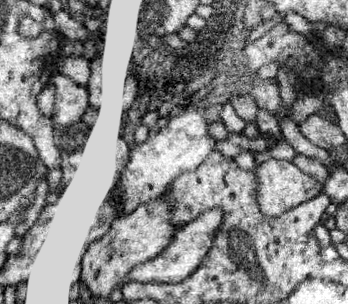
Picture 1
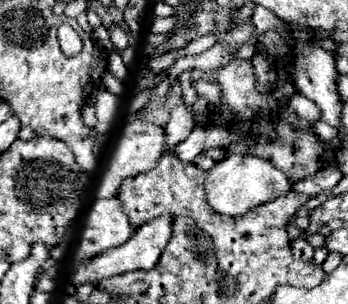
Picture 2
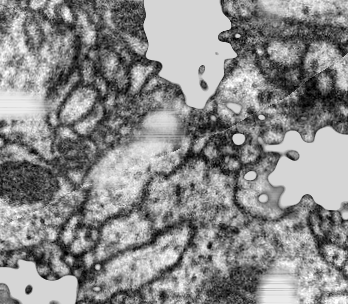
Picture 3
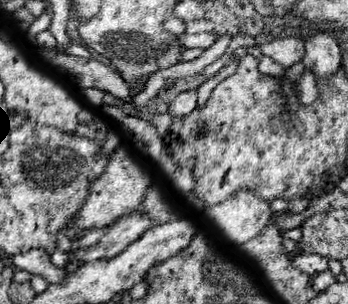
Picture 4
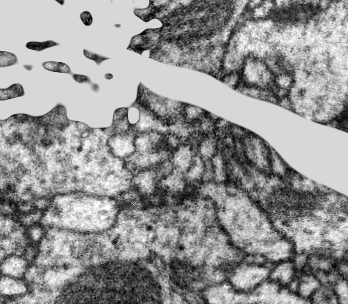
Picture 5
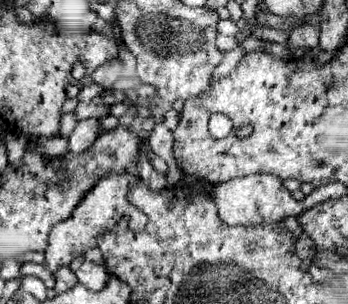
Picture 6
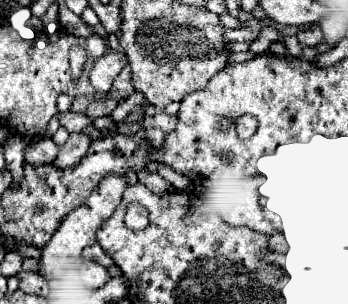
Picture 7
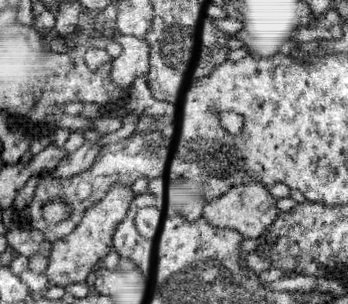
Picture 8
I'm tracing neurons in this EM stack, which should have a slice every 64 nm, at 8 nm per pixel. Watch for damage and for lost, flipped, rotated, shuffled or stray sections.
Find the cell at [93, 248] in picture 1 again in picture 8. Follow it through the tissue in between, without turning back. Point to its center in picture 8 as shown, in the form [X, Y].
[109, 283]

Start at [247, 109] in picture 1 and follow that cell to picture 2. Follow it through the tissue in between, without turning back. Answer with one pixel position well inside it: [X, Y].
[207, 89]

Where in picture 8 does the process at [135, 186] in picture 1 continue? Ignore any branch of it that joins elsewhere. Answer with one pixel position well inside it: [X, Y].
[72, 259]

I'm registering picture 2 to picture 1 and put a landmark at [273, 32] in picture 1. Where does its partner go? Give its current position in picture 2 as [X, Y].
[244, 22]

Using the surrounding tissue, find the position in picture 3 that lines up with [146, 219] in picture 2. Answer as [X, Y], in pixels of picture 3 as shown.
[176, 216]

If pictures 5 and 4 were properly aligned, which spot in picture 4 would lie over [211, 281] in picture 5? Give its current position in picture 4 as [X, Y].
[146, 244]

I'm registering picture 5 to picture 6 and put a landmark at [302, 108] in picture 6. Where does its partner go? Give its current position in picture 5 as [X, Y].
[37, 129]

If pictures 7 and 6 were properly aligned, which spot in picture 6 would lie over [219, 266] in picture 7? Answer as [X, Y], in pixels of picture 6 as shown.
[219, 272]

